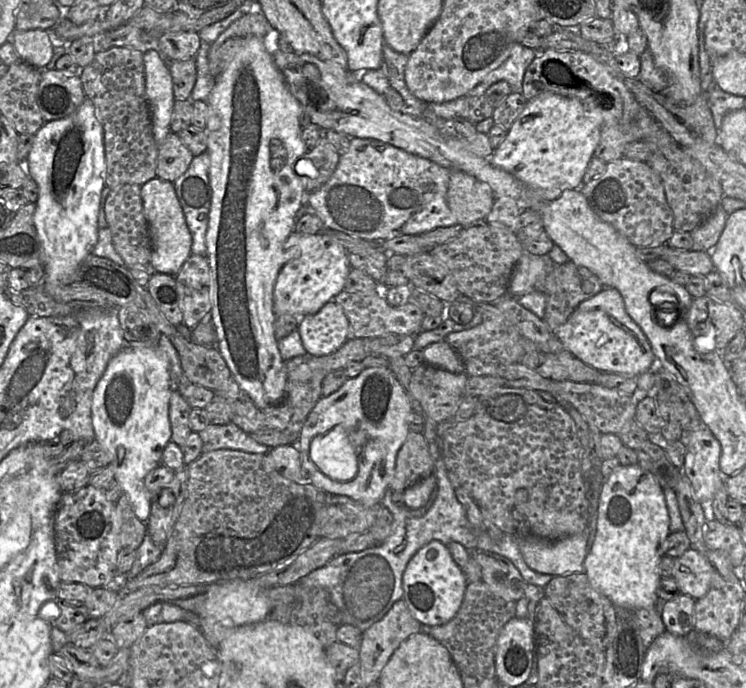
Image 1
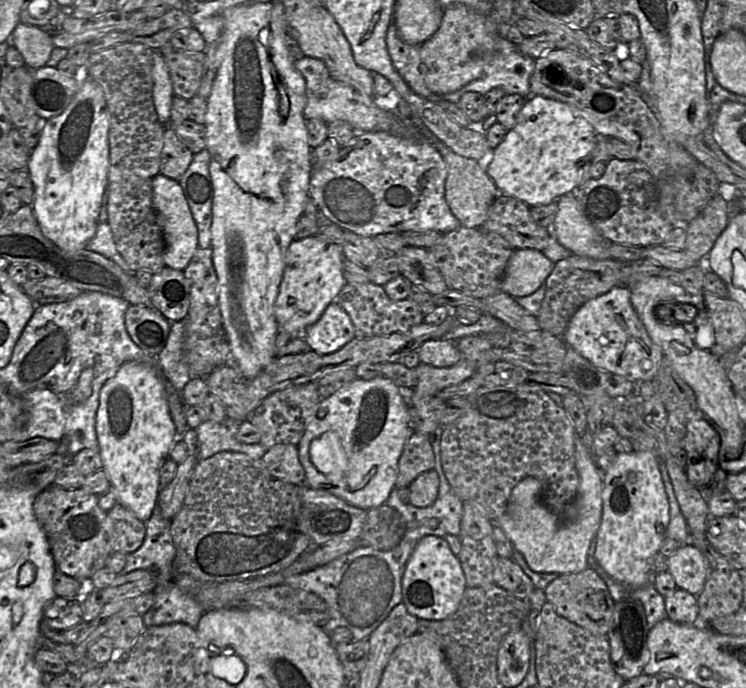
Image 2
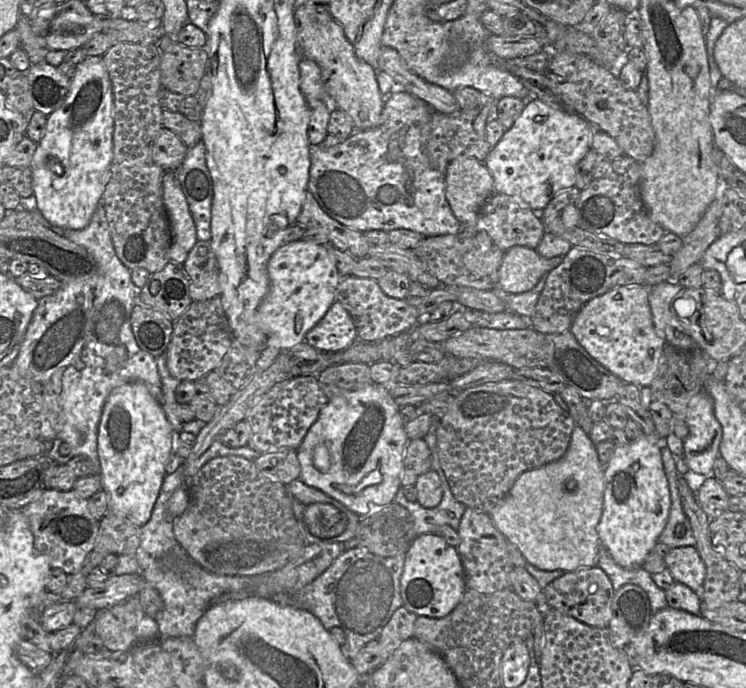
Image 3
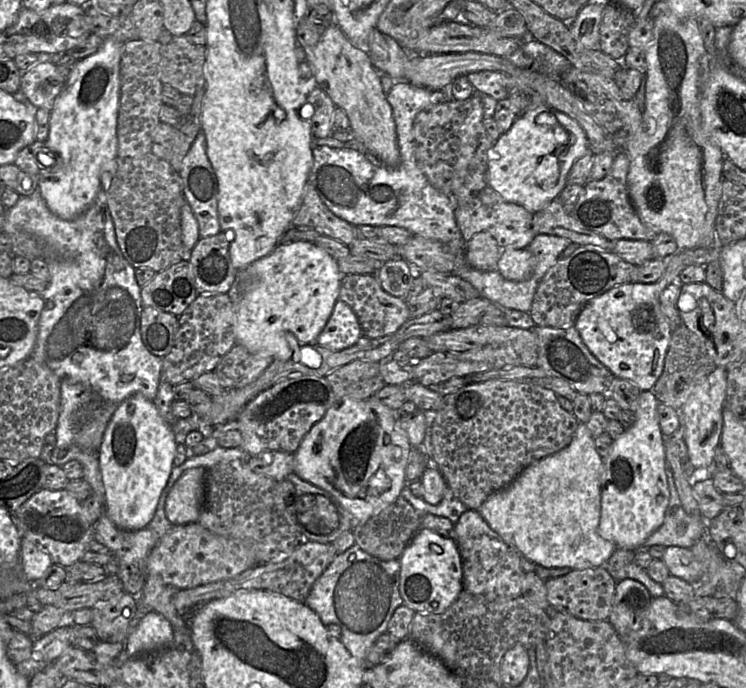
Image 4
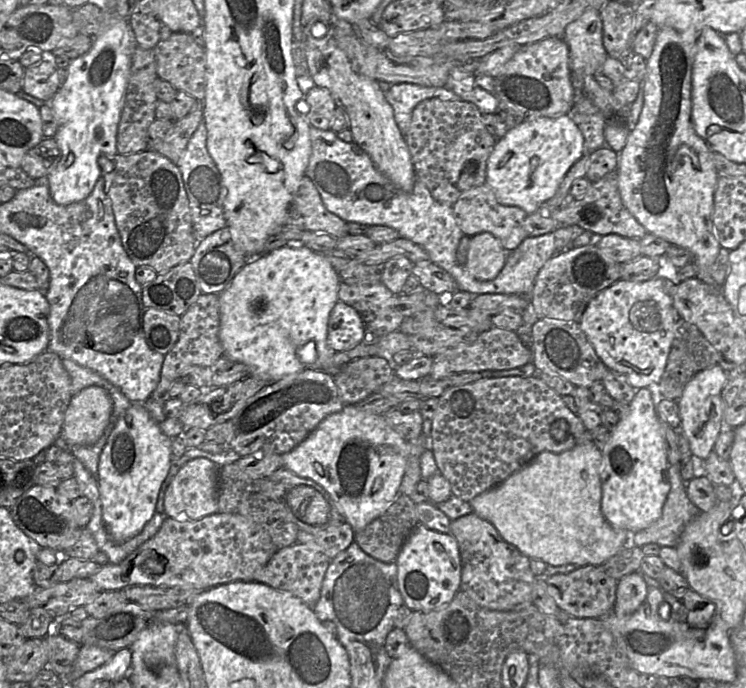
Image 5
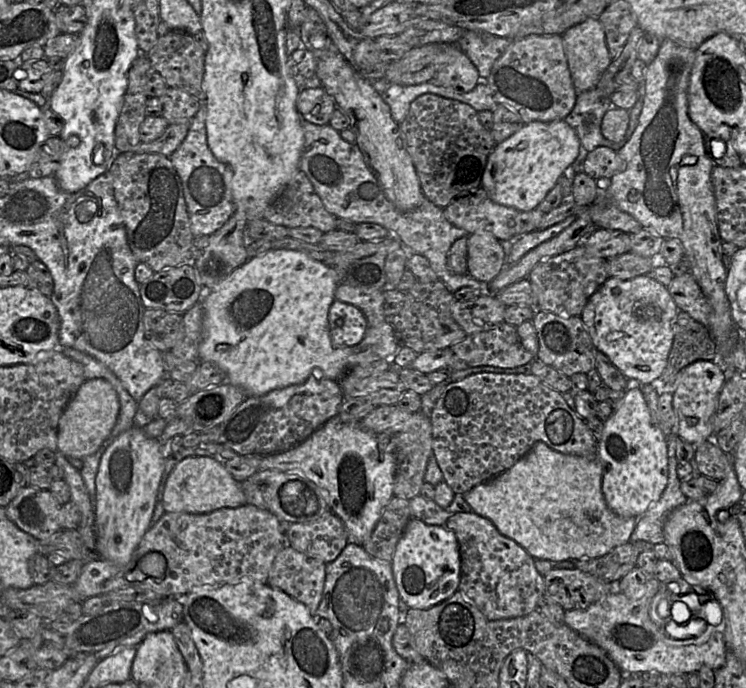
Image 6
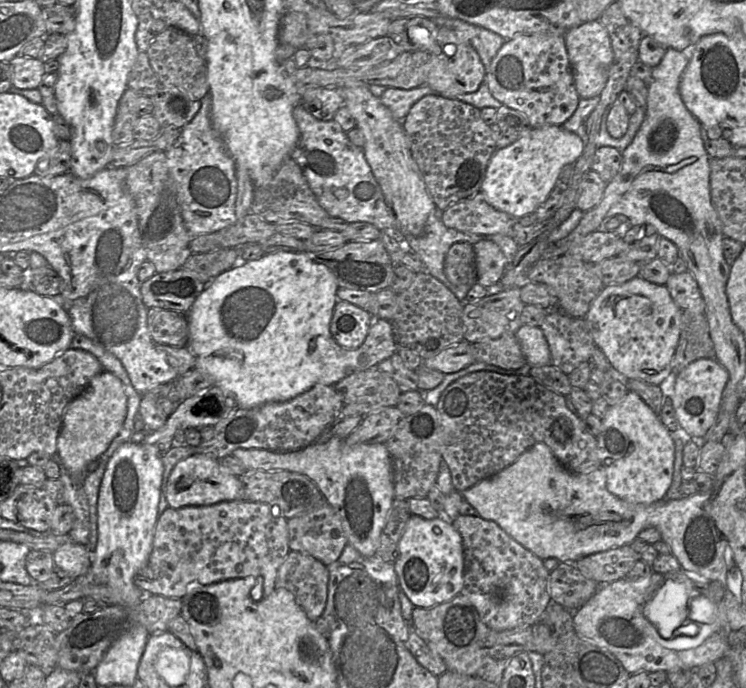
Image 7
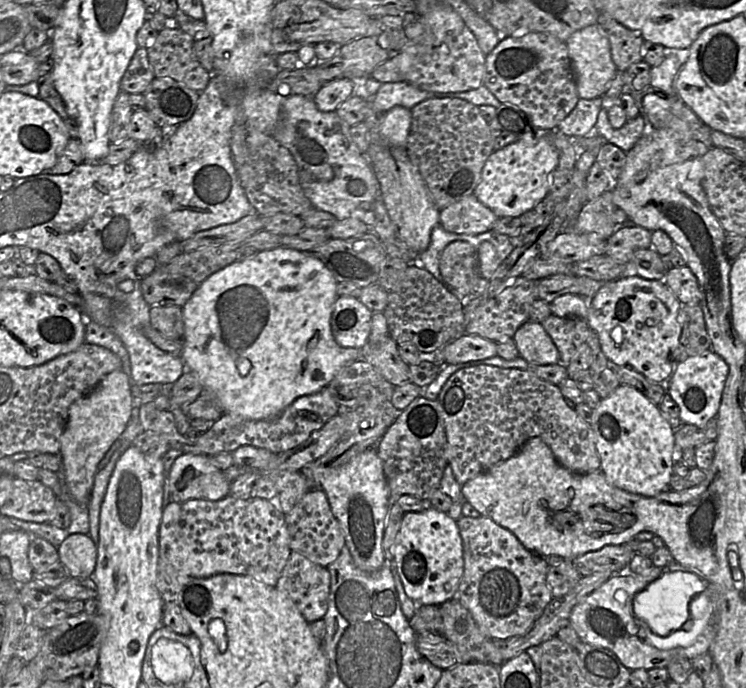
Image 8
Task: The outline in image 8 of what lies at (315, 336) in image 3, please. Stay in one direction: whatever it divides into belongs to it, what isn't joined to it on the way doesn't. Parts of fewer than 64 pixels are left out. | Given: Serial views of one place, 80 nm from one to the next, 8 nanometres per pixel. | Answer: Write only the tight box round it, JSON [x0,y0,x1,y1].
[331,296,373,348]

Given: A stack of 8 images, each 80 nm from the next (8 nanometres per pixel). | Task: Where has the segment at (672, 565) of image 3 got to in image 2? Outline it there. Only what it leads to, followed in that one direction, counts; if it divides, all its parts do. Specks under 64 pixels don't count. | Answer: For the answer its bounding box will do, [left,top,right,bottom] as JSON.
[667,544,709,596]

